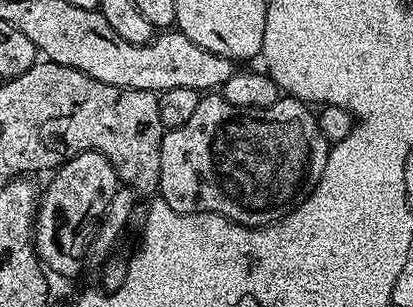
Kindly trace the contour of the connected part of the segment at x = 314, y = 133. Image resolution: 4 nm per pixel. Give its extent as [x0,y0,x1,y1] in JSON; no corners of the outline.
[158,94,329,228]

